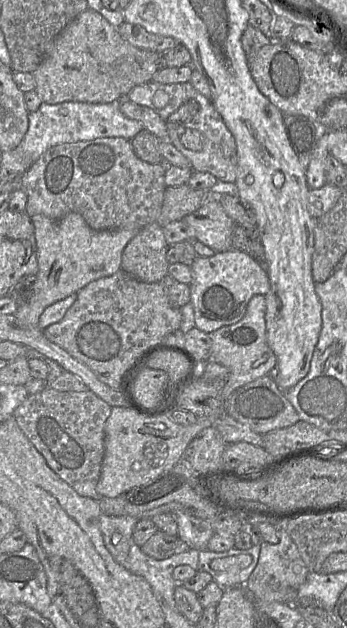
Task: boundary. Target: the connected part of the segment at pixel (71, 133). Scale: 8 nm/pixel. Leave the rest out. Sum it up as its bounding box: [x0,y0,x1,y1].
[20,101,144,165]

